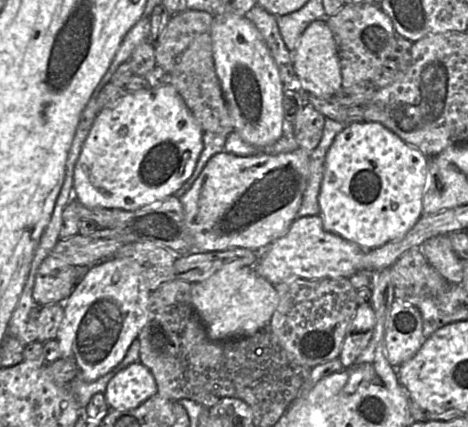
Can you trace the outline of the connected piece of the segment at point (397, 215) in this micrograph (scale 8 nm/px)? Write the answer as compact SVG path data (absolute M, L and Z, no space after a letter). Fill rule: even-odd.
M373 121L346 125L325 159L318 197L325 230L363 250L400 239L422 217L428 168L424 154L384 125Z

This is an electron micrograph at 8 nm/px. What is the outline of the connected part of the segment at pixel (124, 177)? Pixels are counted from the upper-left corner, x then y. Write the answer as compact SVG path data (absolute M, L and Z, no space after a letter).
M166 83L161 87L149 88L136 92L125 92L121 97L110 103L97 114L92 128L82 146L81 153L74 170L73 198L87 207L100 207L105 209L120 209L135 211L147 205L162 201L174 195L178 189L192 175L199 156L203 150L203 134L200 125L180 97L174 86Z

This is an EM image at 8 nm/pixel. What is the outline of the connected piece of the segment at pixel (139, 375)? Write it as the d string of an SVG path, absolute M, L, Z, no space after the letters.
M140 362L119 371L108 383L103 394L110 410L139 407L158 393L153 374Z

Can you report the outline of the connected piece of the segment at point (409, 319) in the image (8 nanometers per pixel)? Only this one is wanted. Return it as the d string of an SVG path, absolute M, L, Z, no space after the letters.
M394 301L385 324L385 350L392 367L410 360L426 340L420 311L412 304Z

